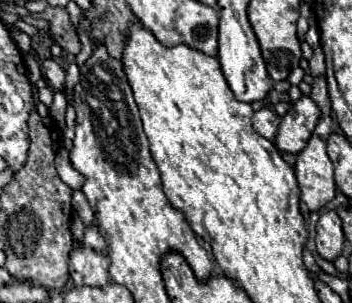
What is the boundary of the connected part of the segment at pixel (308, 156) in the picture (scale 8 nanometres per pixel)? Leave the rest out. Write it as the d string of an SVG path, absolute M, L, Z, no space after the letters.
M313 135L307 147L297 153L295 177L301 189L301 211L313 213L323 209L335 197L333 163L325 151L325 141Z

